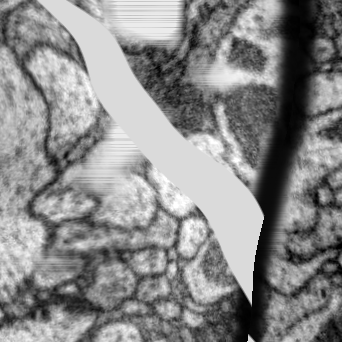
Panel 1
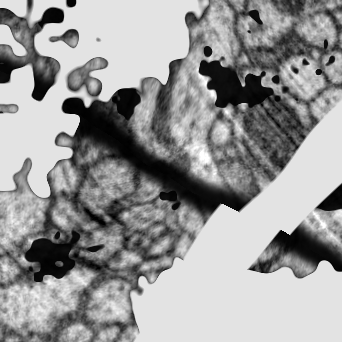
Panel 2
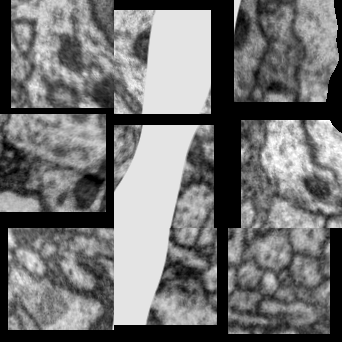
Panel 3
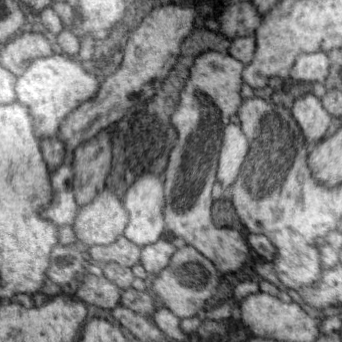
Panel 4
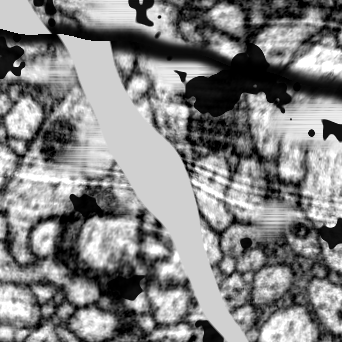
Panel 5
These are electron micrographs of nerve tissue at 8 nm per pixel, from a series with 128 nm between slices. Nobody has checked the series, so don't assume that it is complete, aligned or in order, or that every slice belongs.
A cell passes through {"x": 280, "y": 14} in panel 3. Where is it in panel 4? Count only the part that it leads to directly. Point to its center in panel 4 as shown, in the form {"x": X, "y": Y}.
{"x": 27, "y": 48}

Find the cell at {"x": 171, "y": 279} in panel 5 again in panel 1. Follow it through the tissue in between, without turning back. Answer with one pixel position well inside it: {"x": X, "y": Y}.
{"x": 192, "y": 233}

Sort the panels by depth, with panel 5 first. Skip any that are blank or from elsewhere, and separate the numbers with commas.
5, 4, 1, 2, 3

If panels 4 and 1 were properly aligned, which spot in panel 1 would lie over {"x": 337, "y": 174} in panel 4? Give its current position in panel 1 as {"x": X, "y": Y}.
{"x": 328, "y": 117}

